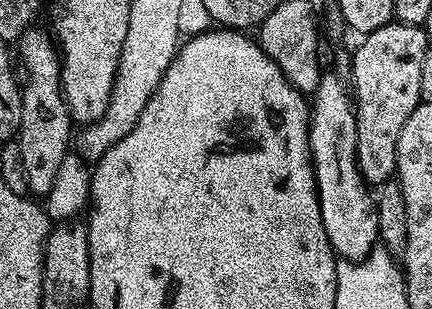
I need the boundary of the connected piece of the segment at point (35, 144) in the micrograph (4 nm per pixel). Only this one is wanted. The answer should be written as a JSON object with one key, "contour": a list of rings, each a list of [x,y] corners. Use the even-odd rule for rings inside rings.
{"contour":[[[32,26],[19,37],[17,47],[19,56],[23,59],[23,68],[27,71],[27,84],[25,80],[21,88],[23,113],[17,143],[24,174],[27,176],[27,191],[43,198],[53,186],[53,178],[57,170],[61,170],[61,162],[69,155],[70,148],[67,147],[70,144],[72,147],[73,144],[73,121],[67,108],[67,100],[63,96],[61,53],[56,41],[52,37],[50,40],[39,26]]]}

